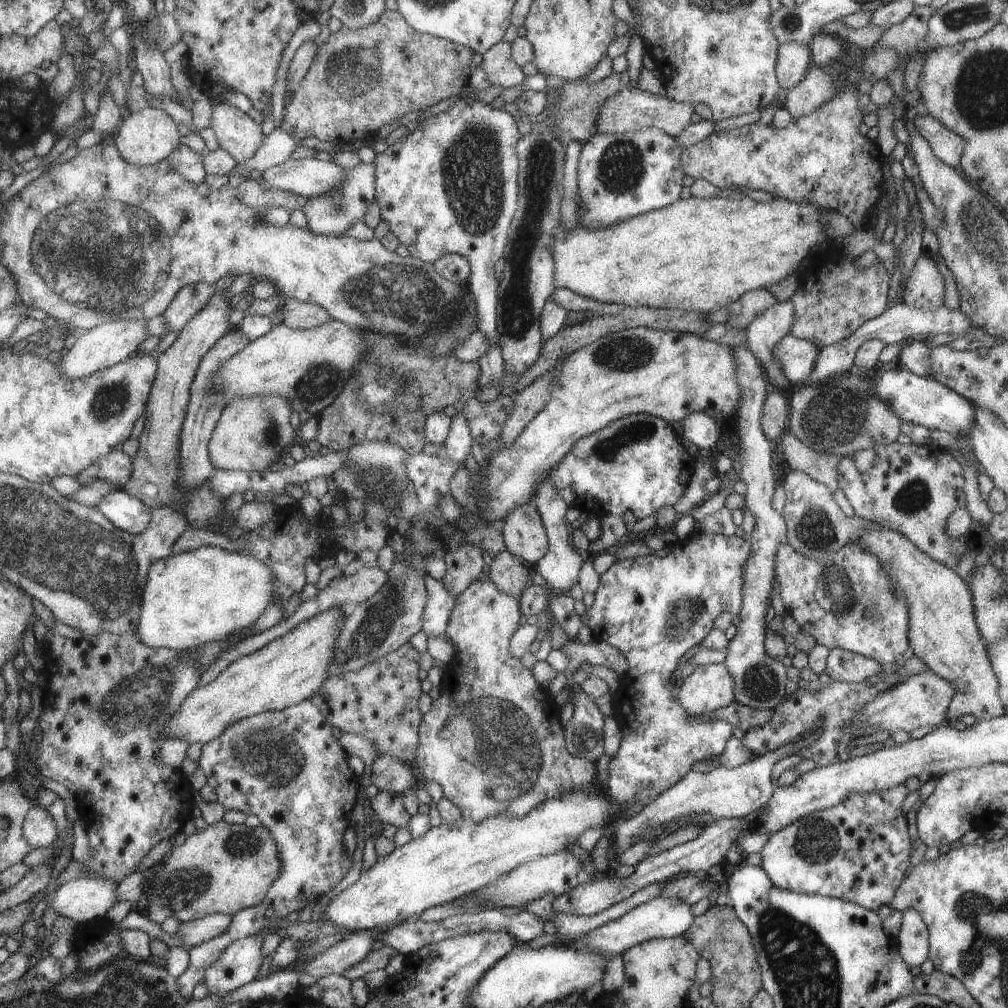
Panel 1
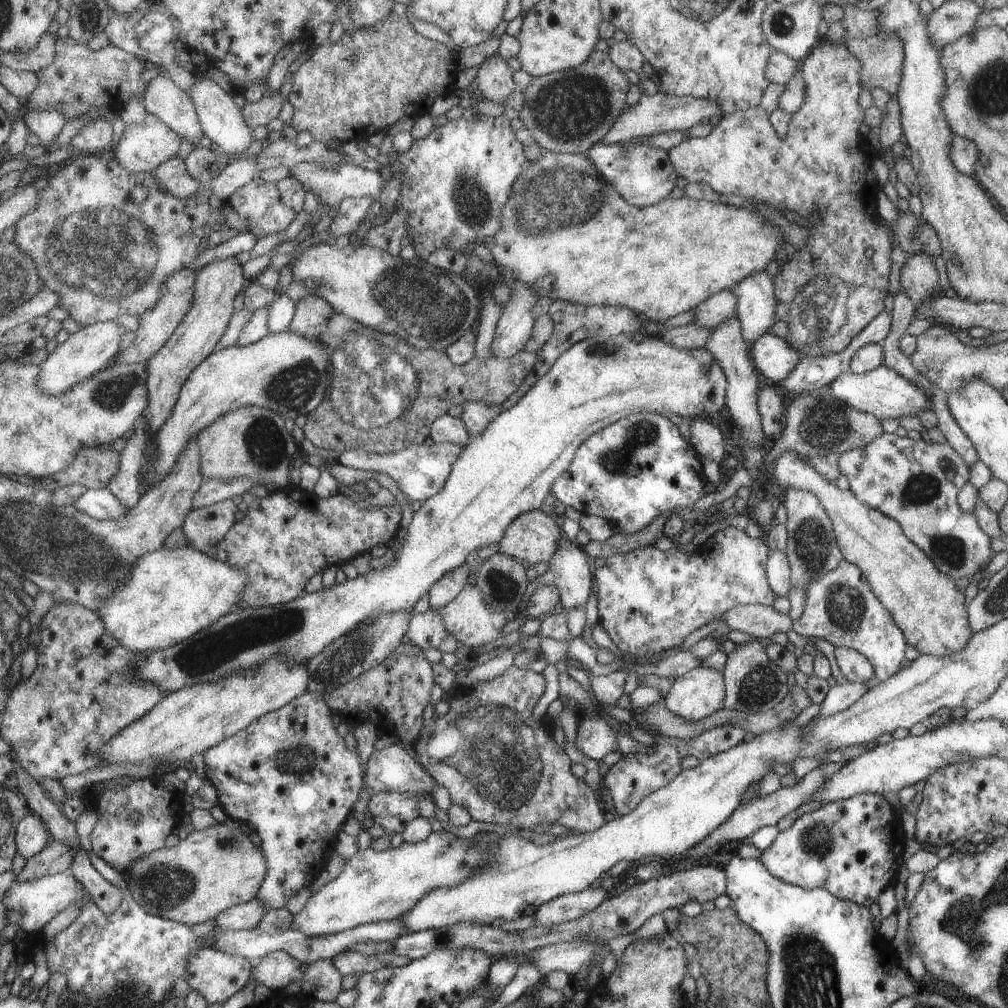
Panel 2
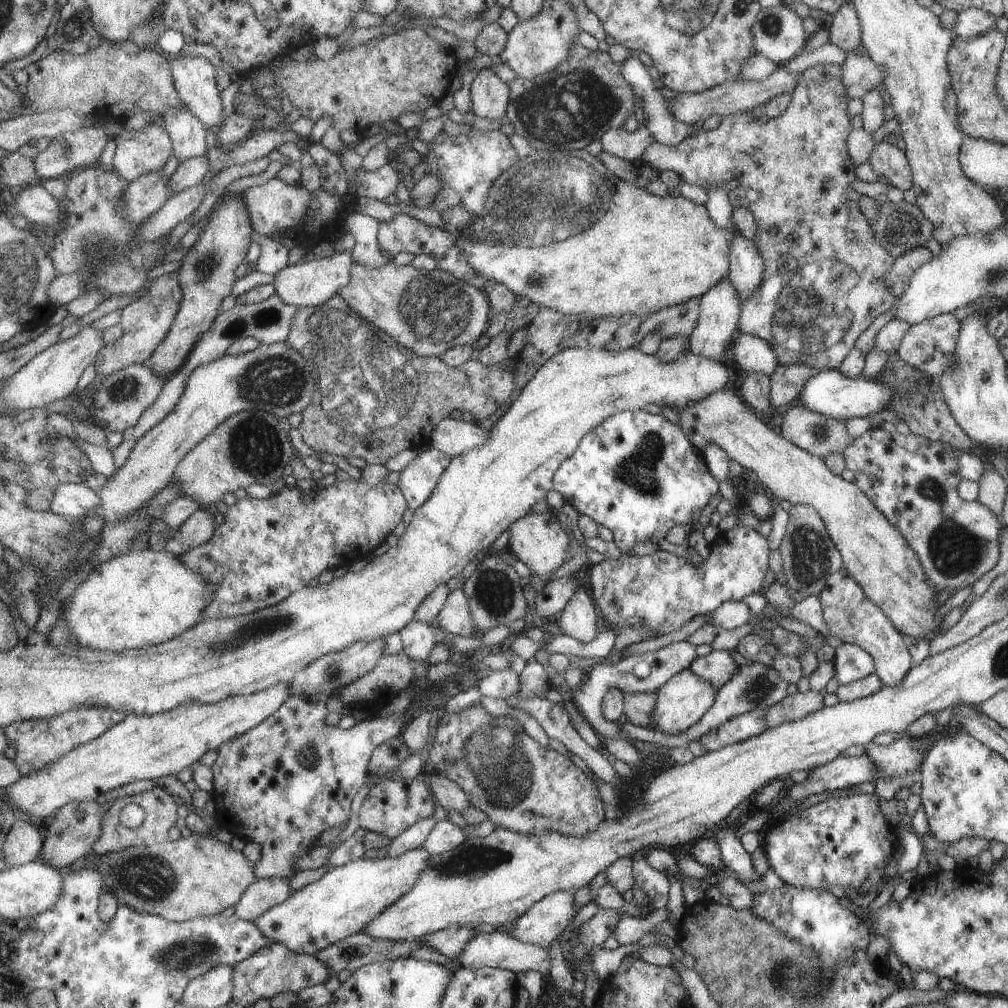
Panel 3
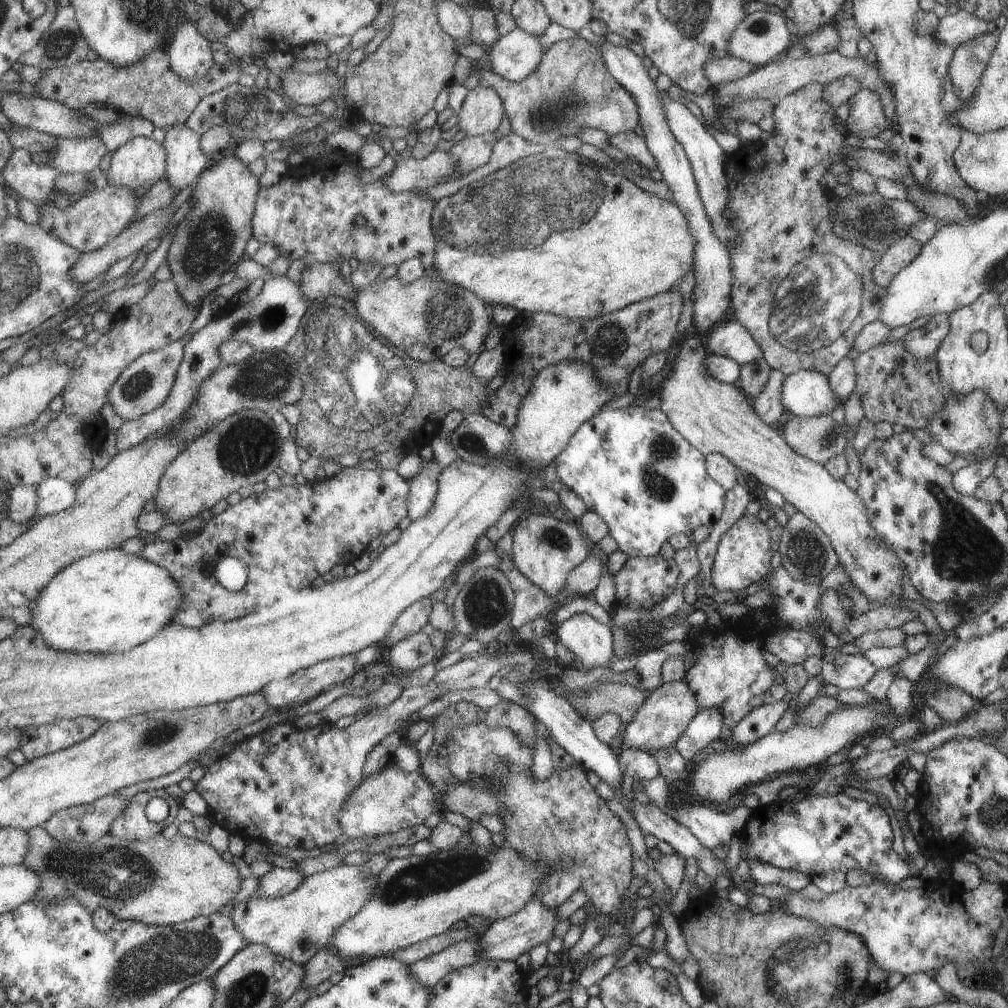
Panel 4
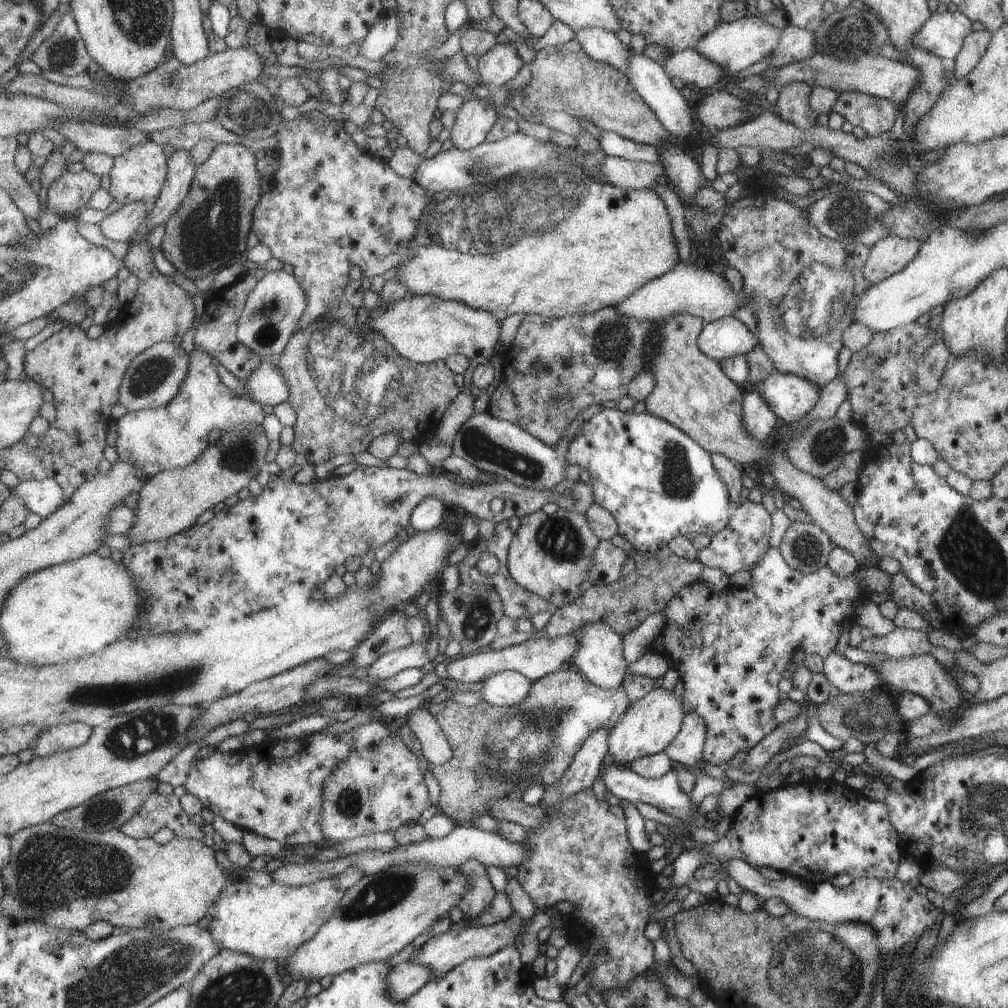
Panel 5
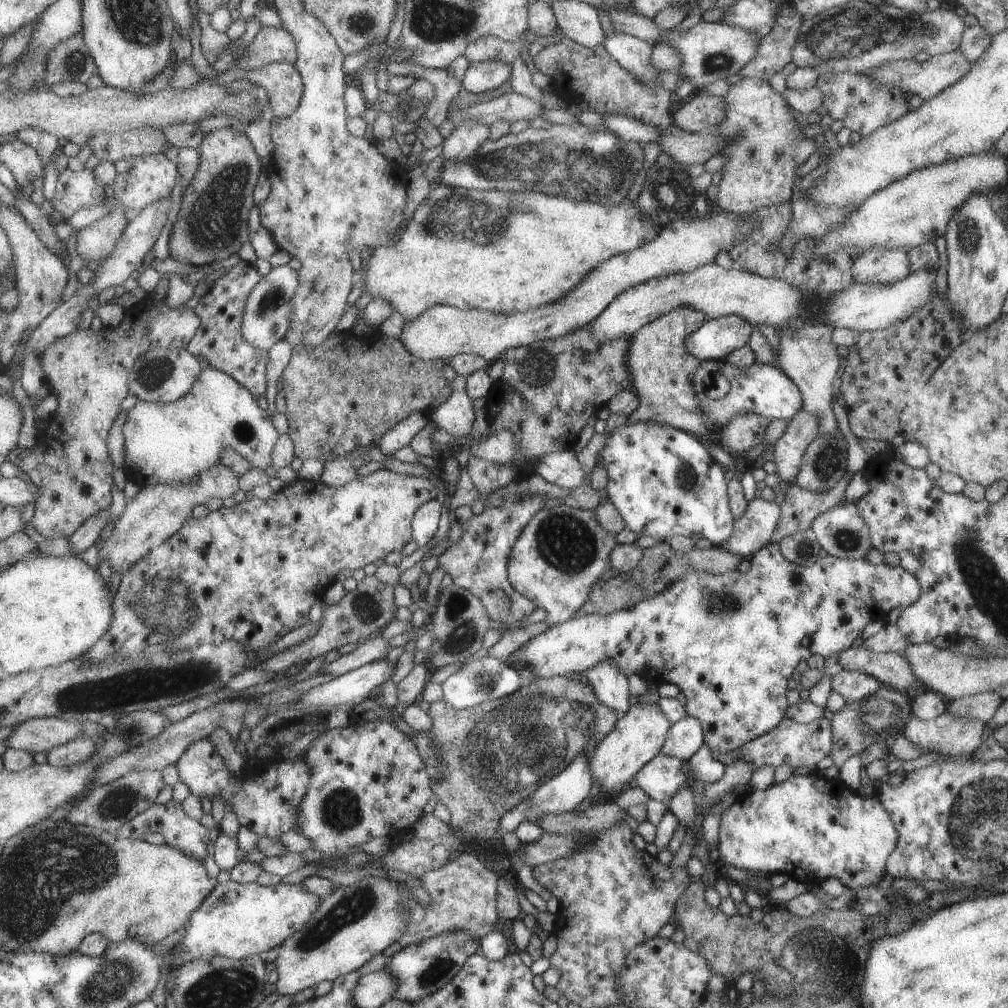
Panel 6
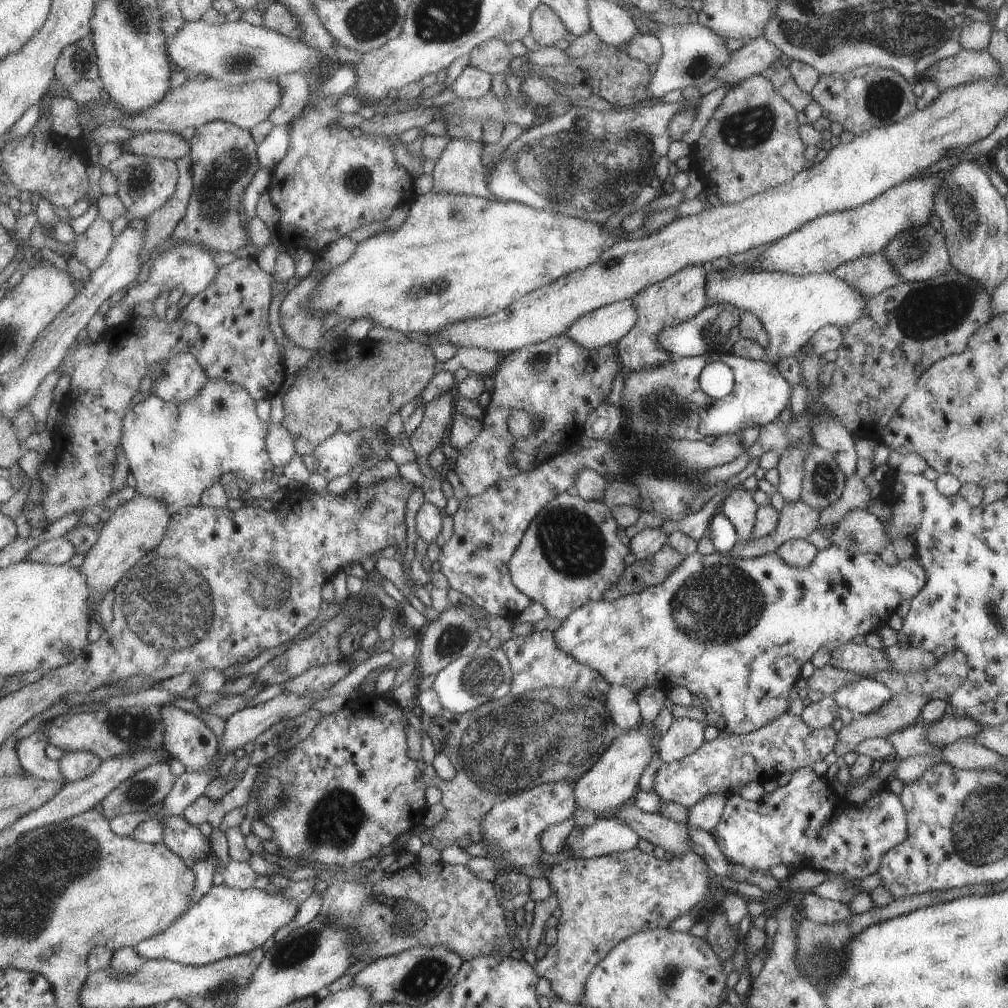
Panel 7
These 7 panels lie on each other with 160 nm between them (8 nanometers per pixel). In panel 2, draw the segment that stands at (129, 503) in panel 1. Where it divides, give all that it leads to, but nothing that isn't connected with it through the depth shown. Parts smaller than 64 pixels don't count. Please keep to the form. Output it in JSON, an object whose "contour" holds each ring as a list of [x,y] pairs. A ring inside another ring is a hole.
{"contour":[[[109,487],[104,489],[87,489],[77,500],[75,506],[85,514],[97,520],[114,520],[130,513],[129,508]]]}

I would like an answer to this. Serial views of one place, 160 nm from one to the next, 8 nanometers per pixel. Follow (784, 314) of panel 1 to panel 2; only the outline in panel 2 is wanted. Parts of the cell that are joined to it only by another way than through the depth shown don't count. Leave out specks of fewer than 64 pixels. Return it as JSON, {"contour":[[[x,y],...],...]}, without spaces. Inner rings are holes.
{"contour":[[[760,271],[759,273],[753,273],[749,277],[745,277],[737,285],[733,285],[731,292],[736,296],[736,317],[740,322],[743,340],[751,345],[756,338],[767,334],[771,325],[773,325],[773,321],[776,319],[774,311],[776,307],[774,285],[767,273]]]}

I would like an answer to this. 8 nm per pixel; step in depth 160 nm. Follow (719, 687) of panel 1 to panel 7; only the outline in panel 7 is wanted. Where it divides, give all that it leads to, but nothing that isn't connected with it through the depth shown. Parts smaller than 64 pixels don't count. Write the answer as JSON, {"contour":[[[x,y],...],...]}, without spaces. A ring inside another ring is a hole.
{"contour":[[[643,720],[635,728],[618,734],[592,767],[575,781],[573,796],[576,806],[590,808],[598,815],[622,805],[639,787],[641,773],[655,756],[657,736],[653,723],[643,723]]]}

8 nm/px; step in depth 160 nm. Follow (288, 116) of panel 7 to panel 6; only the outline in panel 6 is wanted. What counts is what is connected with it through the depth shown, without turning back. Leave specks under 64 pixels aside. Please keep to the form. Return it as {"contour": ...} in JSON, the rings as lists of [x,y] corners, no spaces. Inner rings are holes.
{"contour":[[[269,63],[253,69],[251,76],[254,84],[268,92],[275,117],[289,116],[298,107],[303,87],[294,63]]]}

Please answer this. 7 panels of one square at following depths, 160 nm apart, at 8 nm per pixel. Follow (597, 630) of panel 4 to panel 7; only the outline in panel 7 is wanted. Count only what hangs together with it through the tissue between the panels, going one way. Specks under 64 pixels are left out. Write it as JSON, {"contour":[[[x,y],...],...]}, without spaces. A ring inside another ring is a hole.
{"contour":[[[609,685],[606,693],[601,697],[608,713],[612,715],[613,722],[621,730],[631,730],[641,723],[641,715],[637,706],[636,693],[625,685]]]}

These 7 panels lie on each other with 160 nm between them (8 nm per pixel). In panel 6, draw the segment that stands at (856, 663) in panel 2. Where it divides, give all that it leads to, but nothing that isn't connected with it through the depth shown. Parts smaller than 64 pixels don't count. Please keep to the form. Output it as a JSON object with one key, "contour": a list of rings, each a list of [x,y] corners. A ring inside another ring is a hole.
{"contour":[[[841,669],[830,678],[830,688],[835,690],[845,702],[855,702],[879,689],[881,683],[871,675]]]}

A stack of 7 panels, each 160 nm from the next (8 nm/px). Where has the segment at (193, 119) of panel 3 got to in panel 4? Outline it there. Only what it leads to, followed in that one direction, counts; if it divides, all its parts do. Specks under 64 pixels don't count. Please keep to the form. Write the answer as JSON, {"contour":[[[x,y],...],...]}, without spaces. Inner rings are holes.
{"contour":[[[175,123],[167,130],[163,141],[168,150],[166,178],[178,189],[195,184],[211,160],[211,155],[202,149],[201,141],[202,135],[186,124]]]}

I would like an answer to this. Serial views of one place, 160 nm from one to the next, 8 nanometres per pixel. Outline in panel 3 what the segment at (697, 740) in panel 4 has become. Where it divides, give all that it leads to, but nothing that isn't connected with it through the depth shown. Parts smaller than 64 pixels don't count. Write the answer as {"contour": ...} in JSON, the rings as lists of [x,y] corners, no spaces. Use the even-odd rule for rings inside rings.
{"contour":[[[751,663],[749,665],[739,665],[736,668],[736,673],[728,678],[728,681],[719,688],[716,693],[715,700],[708,712],[688,729],[685,729],[679,734],[668,735],[665,733],[653,732],[653,730],[645,730],[641,727],[636,727],[629,722],[617,724],[618,729],[630,739],[651,742],[659,746],[659,748],[670,749],[672,747],[686,747],[691,741],[698,740],[702,734],[709,734],[711,729],[716,729],[716,726],[729,720],[732,716],[740,715],[741,713],[749,712],[754,708],[761,707],[766,709],[779,702],[785,695],[785,689],[788,684],[780,678],[777,671],[771,666],[762,665],[761,663]]]}

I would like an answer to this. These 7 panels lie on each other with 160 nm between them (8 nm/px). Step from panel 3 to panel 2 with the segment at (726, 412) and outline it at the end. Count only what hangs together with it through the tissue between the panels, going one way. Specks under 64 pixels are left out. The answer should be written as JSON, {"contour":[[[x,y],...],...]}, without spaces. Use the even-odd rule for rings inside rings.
{"contour":[[[785,451],[781,454],[781,456],[775,460],[773,463],[773,482],[776,482],[778,486],[780,486],[780,490],[787,489],[797,489],[797,490],[806,490],[811,491],[820,501],[822,502],[822,506],[826,510],[828,517],[832,521],[832,526],[834,528],[834,534],[837,538],[837,543],[839,543],[841,554],[843,558],[850,563],[853,563],[860,567],[860,570],[864,577],[868,579],[868,585],[870,589],[873,590],[874,594],[880,602],[885,606],[887,610],[892,614],[896,625],[900,627],[900,629],[905,634],[905,638],[907,639],[908,646],[913,646],[917,652],[922,655],[931,655],[936,657],[943,657],[945,655],[950,655],[951,653],[960,651],[964,648],[965,645],[968,644],[969,640],[973,637],[973,632],[970,631],[969,622],[968,622],[968,610],[967,604],[965,604],[964,593],[960,592],[955,585],[955,580],[953,580],[949,575],[945,575],[937,570],[932,559],[930,559],[924,551],[920,549],[912,540],[910,540],[905,534],[904,531],[901,530],[900,523],[895,522],[895,520],[886,517],[884,514],[881,514],[881,511],[877,509],[869,508],[865,503],[859,502],[859,499],[854,495],[849,489],[847,490],[839,490],[836,485],[833,483],[828,483],[824,478],[821,478],[821,475],[809,464],[806,462],[806,458],[801,457],[796,452],[793,451]]]}

